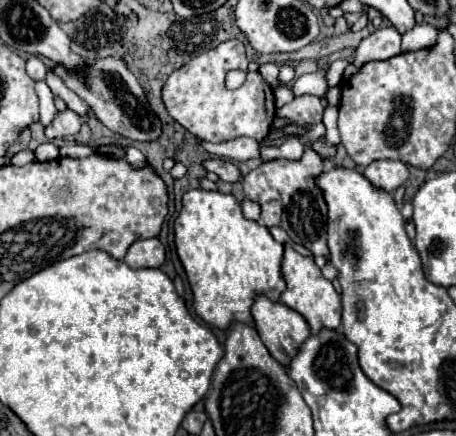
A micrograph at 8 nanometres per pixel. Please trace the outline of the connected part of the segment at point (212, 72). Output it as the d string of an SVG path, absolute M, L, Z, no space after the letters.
M238 39L220 43L216 49L194 57L190 63L174 71L162 89L164 105L174 121L202 141L222 143L238 137L262 141L270 133L270 125L276 117L274 93L270 85L266 85L264 91L264 79L260 73L248 73L248 79L240 89L228 91L224 87L224 77L230 69L248 69L244 43Z

